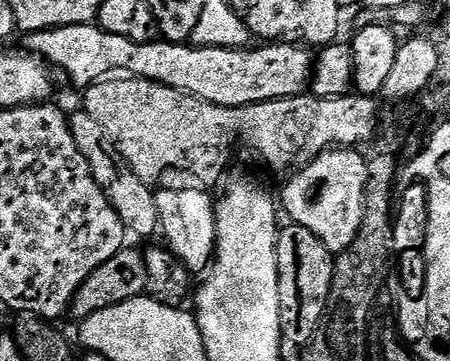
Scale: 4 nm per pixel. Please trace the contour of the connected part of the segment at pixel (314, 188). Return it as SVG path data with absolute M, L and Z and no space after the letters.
M335 147L326 150L315 161L309 161L291 176L295 177L283 187L282 201L280 197L280 205L285 216L287 213L293 224L303 225L308 231L312 231L312 235L316 235L320 243L324 243L324 247L328 247L328 251L335 255L342 253L354 242L362 226L368 167L366 166L367 158L361 157L358 153L361 152L354 147Z

